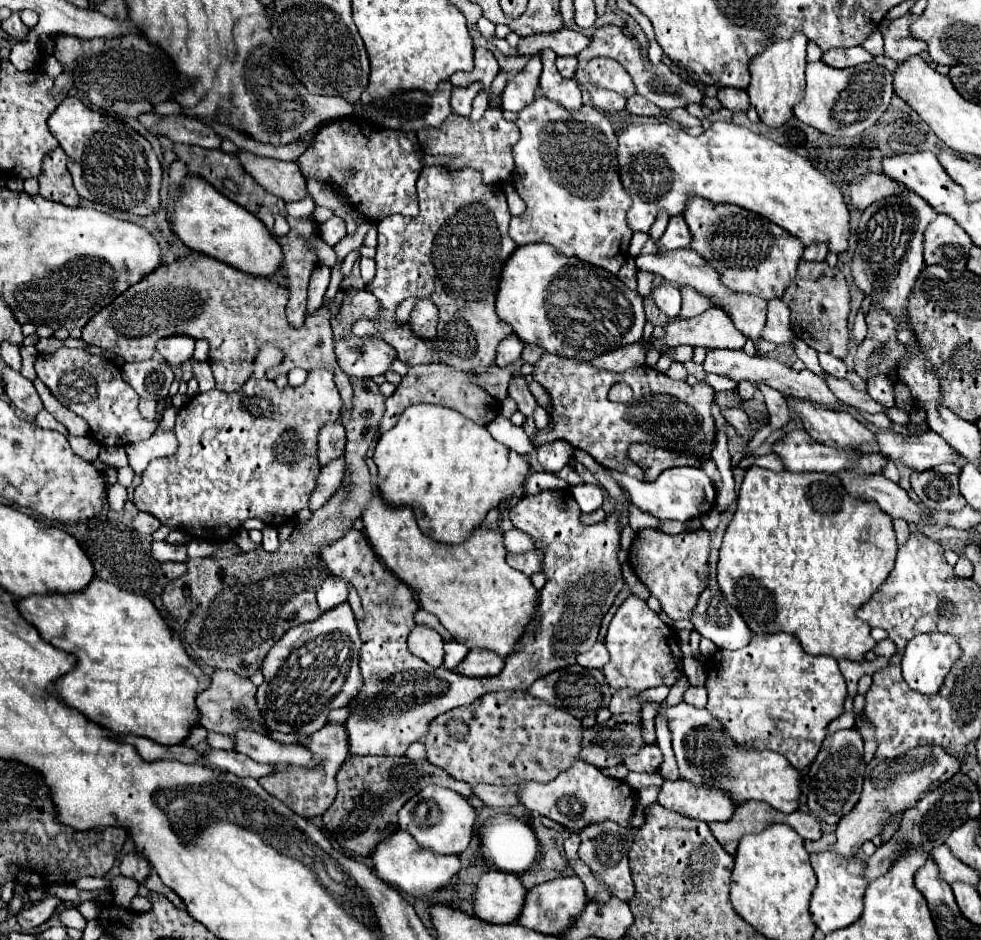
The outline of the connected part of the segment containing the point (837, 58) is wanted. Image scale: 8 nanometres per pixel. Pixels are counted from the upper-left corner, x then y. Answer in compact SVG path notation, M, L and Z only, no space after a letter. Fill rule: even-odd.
M855 46L855 48L835 48L835 50L827 50L827 52L823 52L823 58L821 60L825 64L833 66L833 68L849 68L849 66L859 66L859 64L871 62L873 56L865 48Z

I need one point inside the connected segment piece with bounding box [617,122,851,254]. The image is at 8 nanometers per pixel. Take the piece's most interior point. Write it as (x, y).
(660, 165)

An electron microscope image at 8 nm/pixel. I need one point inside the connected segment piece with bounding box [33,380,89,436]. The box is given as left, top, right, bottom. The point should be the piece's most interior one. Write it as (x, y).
(77, 426)

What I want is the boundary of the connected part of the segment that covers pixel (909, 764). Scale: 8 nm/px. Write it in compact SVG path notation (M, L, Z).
M917 746L909 750L907 754L893 758L893 760L873 758L865 766L865 782L863 782L863 792L861 792L859 802L837 824L837 844L833 852L841 856L855 856L857 850L863 846L863 842L873 840L875 836L883 834L885 828L895 818L899 818L905 810L917 804L919 796L935 790L939 784L947 782L953 774L957 774L959 764L961 764L959 760L949 756L939 746Z

